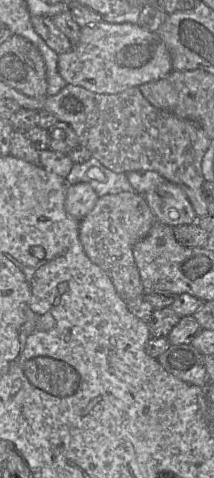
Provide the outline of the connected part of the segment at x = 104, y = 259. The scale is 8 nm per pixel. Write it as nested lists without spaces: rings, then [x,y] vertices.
[[[136,191],[98,197],[93,209],[80,221],[79,238],[84,252],[110,277],[117,293],[126,302],[144,293],[133,247],[149,234],[155,222],[157,219],[144,196]]]

